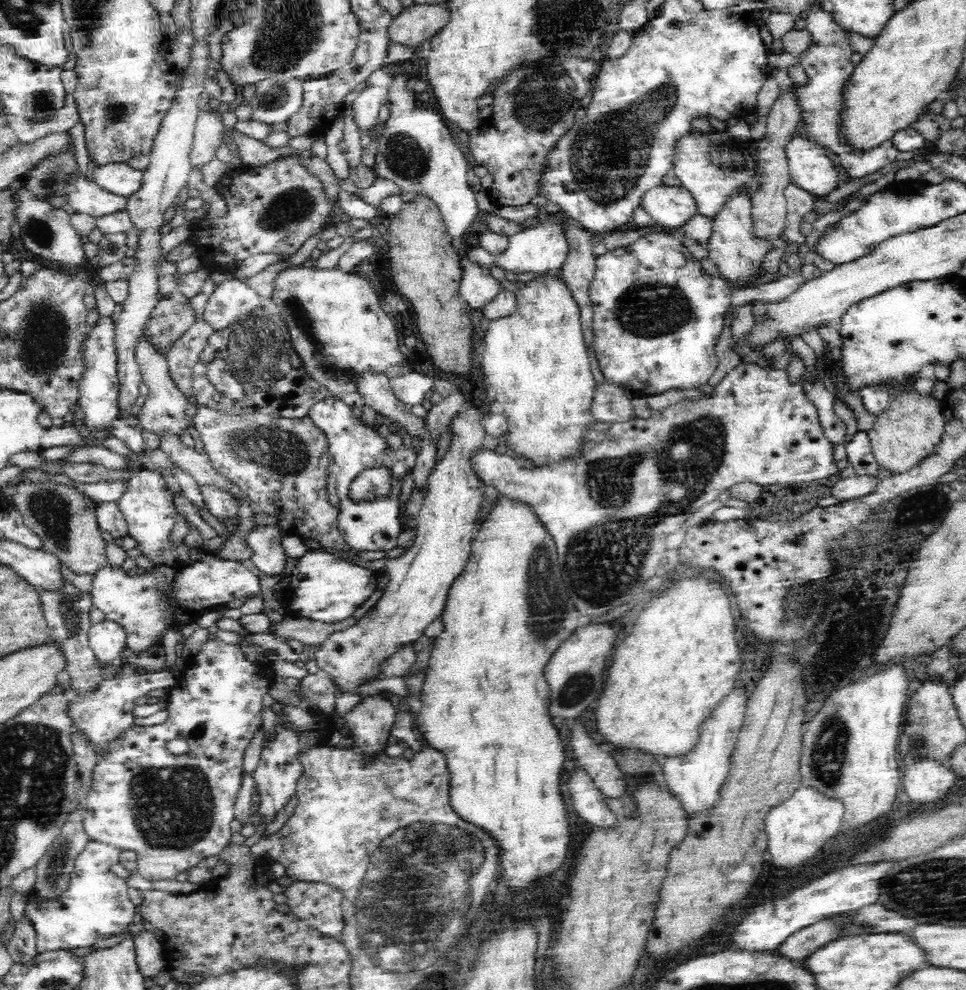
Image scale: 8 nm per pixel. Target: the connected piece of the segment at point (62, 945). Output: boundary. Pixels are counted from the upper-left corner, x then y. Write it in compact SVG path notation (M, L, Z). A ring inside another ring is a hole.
M90 840L86 843L85 849L74 859L74 868L70 873L68 888L62 894L52 900L35 896L33 891L29 894L24 914L31 920L35 928L36 948L40 953L51 950L84 948L84 946L91 947L98 940L127 932L126 927L134 920L138 909L128 899L128 886L125 880L110 871L112 864L119 863L120 853L121 850L114 845Z

